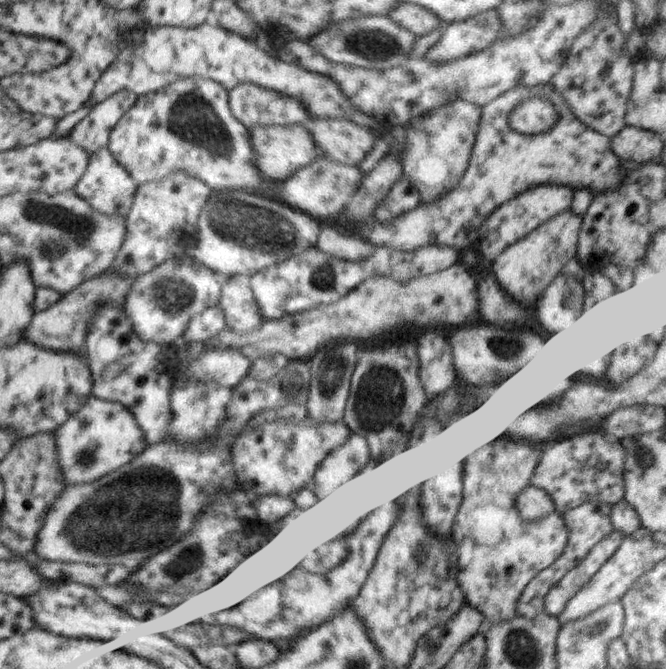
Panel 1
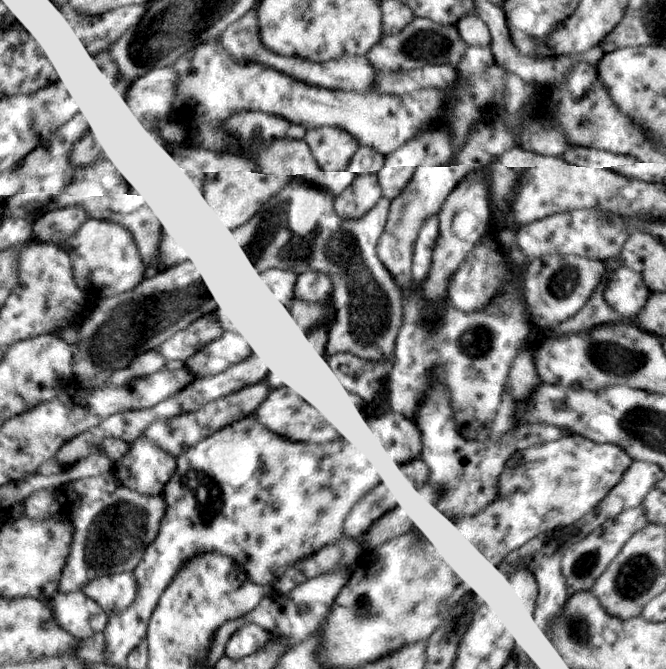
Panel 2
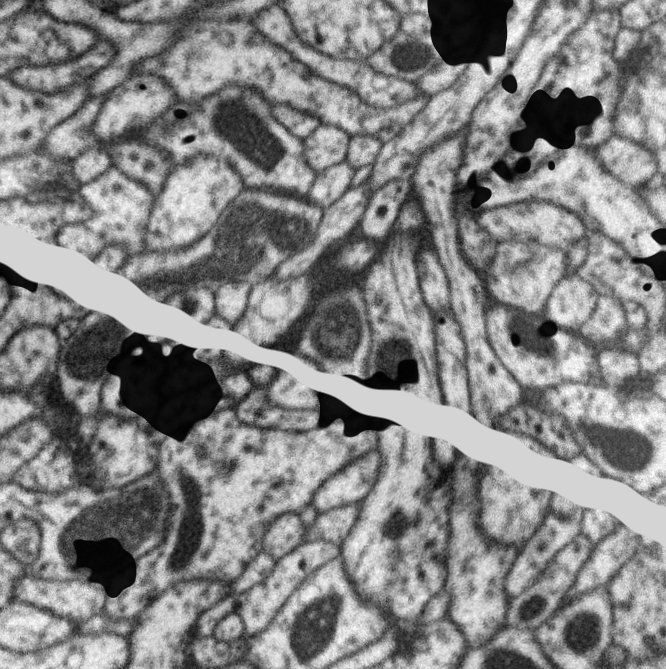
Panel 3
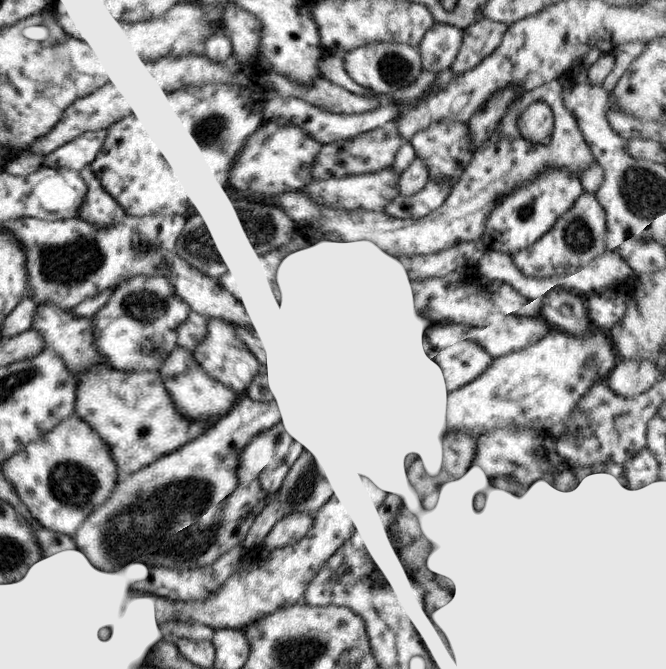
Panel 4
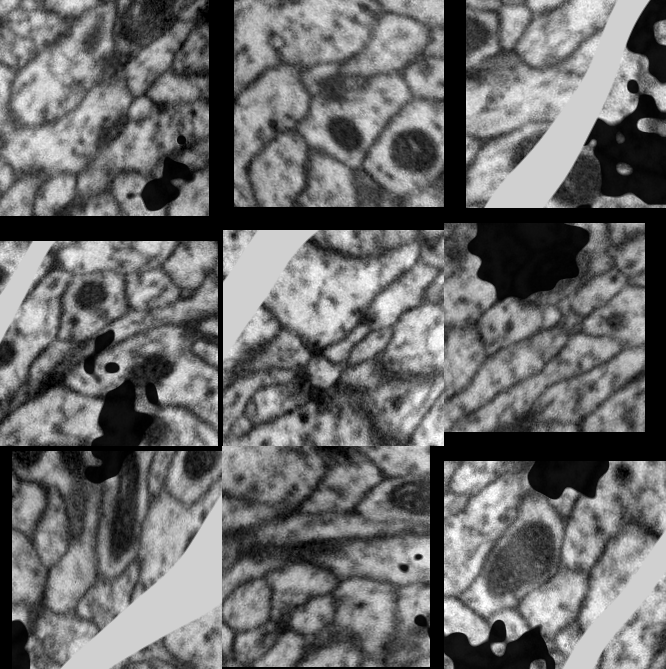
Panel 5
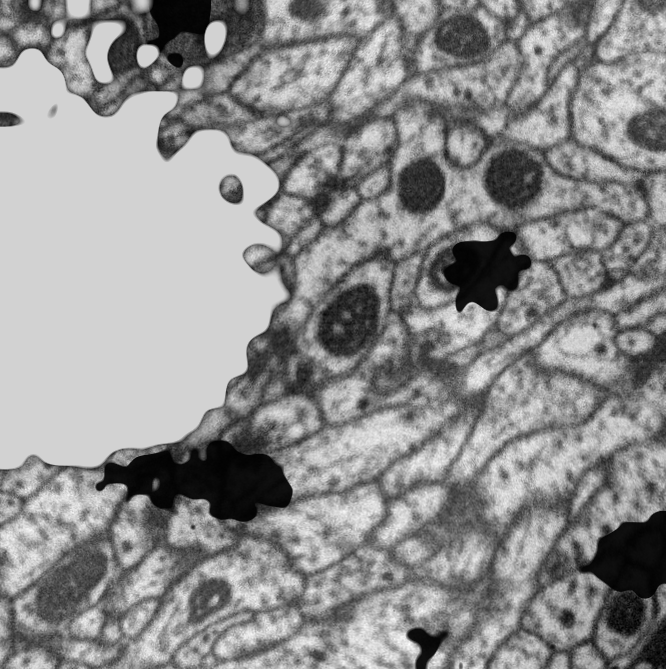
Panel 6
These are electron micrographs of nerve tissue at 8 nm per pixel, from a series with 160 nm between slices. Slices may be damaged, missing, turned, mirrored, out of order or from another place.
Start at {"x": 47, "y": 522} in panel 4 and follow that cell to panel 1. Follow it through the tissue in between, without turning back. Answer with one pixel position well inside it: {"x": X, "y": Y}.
{"x": 102, "y": 437}

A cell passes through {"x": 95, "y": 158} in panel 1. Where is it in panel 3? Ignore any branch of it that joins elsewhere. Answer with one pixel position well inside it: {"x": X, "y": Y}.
{"x": 120, "y": 205}

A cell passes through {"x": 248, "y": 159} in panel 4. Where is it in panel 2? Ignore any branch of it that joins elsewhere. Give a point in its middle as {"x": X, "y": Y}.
{"x": 334, "y": 150}

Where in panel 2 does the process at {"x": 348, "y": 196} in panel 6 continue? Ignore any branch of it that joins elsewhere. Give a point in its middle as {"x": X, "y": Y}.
{"x": 301, "y": 230}

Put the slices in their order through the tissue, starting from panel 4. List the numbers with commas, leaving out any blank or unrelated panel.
4, 1, 3, 2, 5, 6

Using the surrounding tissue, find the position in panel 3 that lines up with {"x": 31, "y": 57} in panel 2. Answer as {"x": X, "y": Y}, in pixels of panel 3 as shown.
{"x": 56, "y": 30}

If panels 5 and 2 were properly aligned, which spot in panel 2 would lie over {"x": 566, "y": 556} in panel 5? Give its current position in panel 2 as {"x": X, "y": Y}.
{"x": 146, "y": 550}

